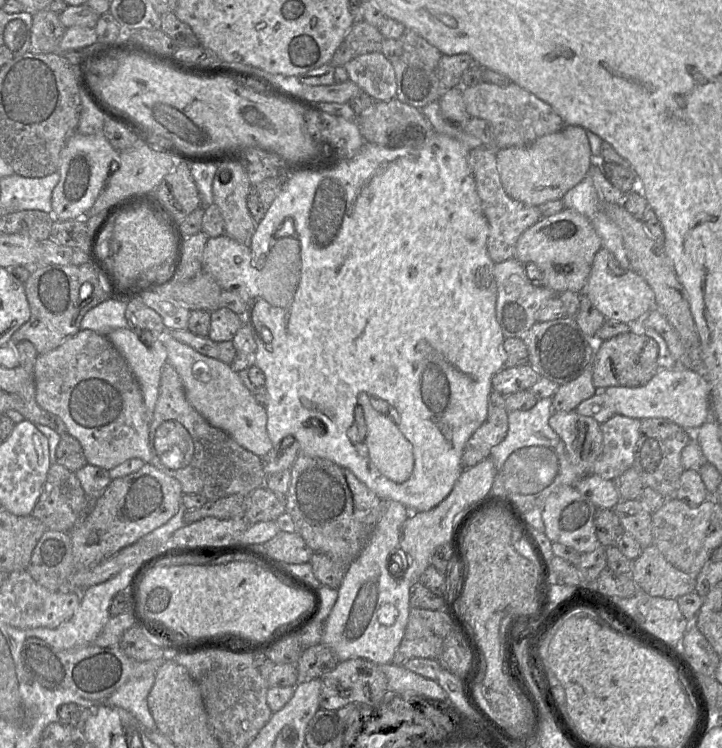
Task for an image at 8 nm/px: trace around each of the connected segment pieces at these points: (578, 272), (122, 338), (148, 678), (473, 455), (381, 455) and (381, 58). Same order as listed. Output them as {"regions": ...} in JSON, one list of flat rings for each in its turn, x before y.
{"regions":[[[564,208,557,214,541,218,528,228,518,239,514,258,524,264,535,264,541,275,541,280,528,279,535,286,553,290,556,294,564,291,583,293,589,277,595,254,602,248,602,241,592,223,582,214,569,208]],[[131,328,110,331,107,338,125,358,143,395,149,421,159,396,161,369,167,362,167,349,157,336,141,338]],[[146,675,127,682,107,699,106,705,129,711,145,731,157,731,147,705,147,696,152,689,154,680,155,675]],[[492,390,488,398,486,420,466,442,461,464,463,469,476,466,490,456,491,449,504,440,508,432,505,396]],[[368,400,360,404,365,410,365,443,371,461,388,479,405,482,414,468,411,443,387,414,377,411]],[[381,52,358,55,344,65,349,80,375,101,396,98,397,83,390,61]]]}

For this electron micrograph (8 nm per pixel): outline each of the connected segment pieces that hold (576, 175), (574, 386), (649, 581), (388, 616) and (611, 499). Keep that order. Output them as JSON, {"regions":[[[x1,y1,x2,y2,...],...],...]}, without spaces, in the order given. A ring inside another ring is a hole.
{"regions":[[[565,125,560,131,541,136,533,143,496,150,497,165,506,193,526,205,537,206,564,195,588,174,593,162,586,130]],[[590,363,574,380,559,385,552,397,551,415,556,412,569,412,584,400,593,396,597,389,593,385,593,364]],[[654,545,643,548,641,554,632,561,630,576,640,591,666,599,677,600,683,595,692,593,696,586,696,575,687,574,674,567]],[[383,500,383,512,379,518,367,545,359,556,350,564,338,588,337,600,324,621,322,643,328,646,337,655,339,661,351,658,363,658,376,664,391,663,393,656,404,636,410,610,409,590,410,580,403,580,390,572,389,560,394,555,394,570,402,569,404,562,399,558,401,527,410,516,410,510,402,503,394,500]],[[596,474,580,478,574,486,597,509,614,509,619,502,619,495,613,481,606,480]]]}

